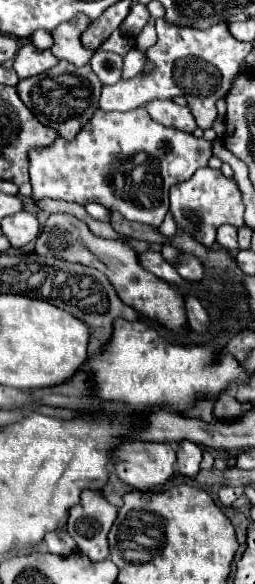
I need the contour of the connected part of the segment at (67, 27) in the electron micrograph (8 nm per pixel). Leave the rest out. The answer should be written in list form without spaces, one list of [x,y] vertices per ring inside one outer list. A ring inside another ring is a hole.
[[[77,16],[77,22],[69,22],[69,24],[61,24],[59,28],[53,30],[53,48],[51,52],[59,58],[59,60],[67,60],[75,66],[85,66],[89,64],[89,60],[93,58],[93,50],[87,50],[81,44],[81,32],[89,26],[89,20],[85,16]]]

